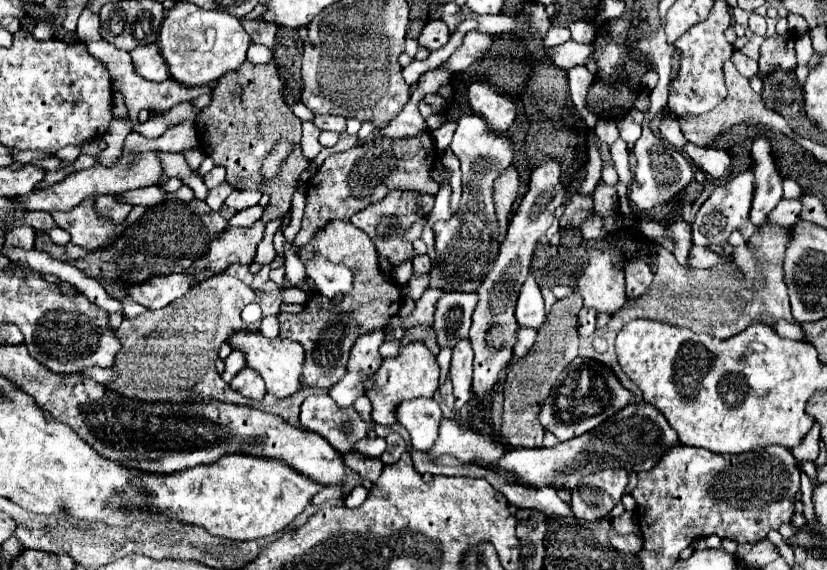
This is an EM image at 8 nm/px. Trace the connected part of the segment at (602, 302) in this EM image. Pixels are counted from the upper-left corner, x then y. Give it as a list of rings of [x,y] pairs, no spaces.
[[[584,242],[584,246],[590,250],[588,266],[580,276],[576,288],[580,288],[586,308],[614,316],[628,302],[624,270],[614,268],[610,256],[602,250],[592,248],[588,242]]]

